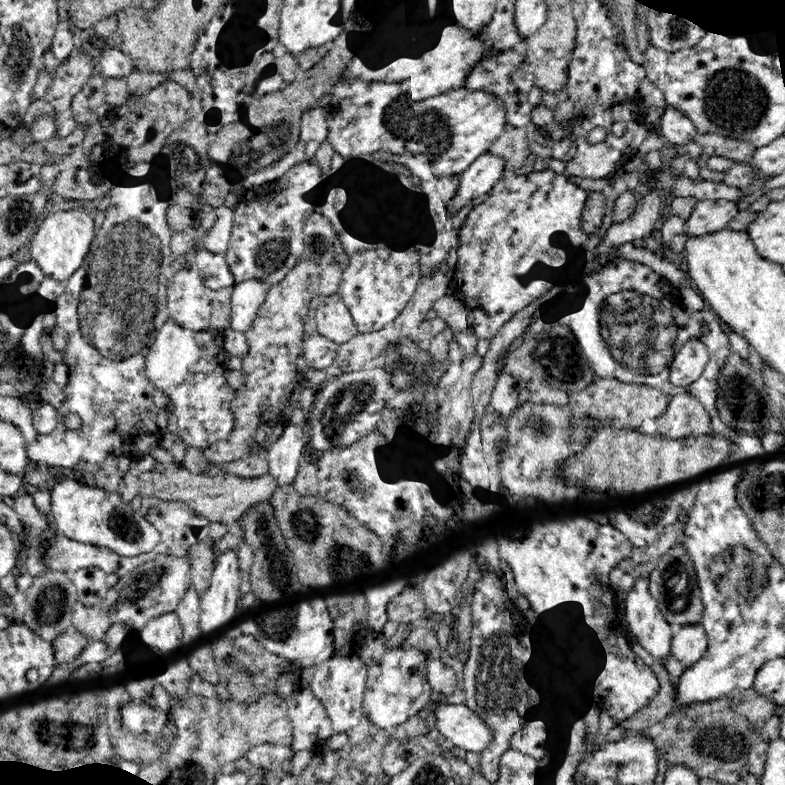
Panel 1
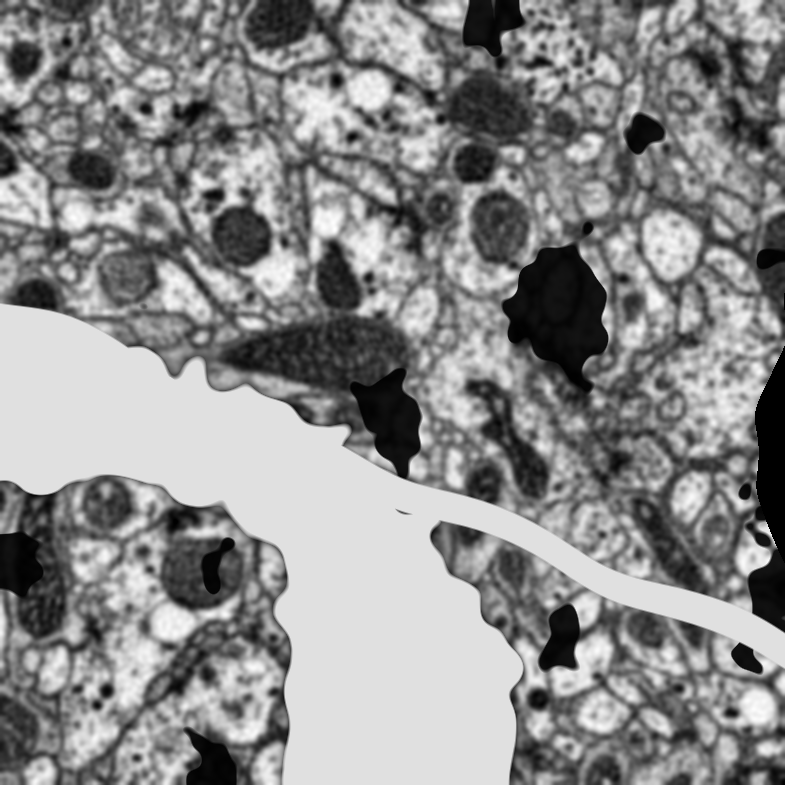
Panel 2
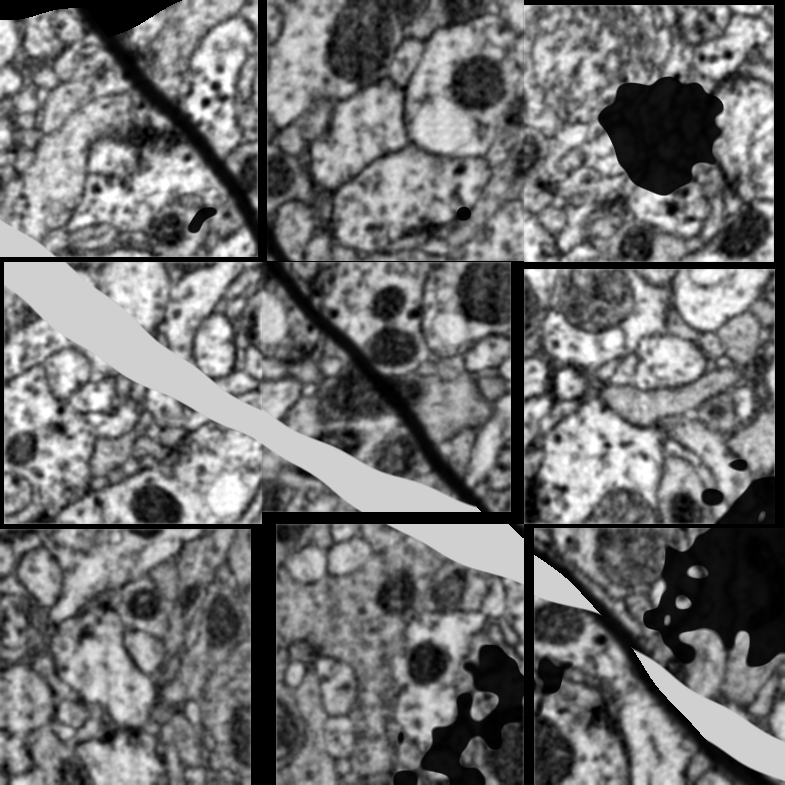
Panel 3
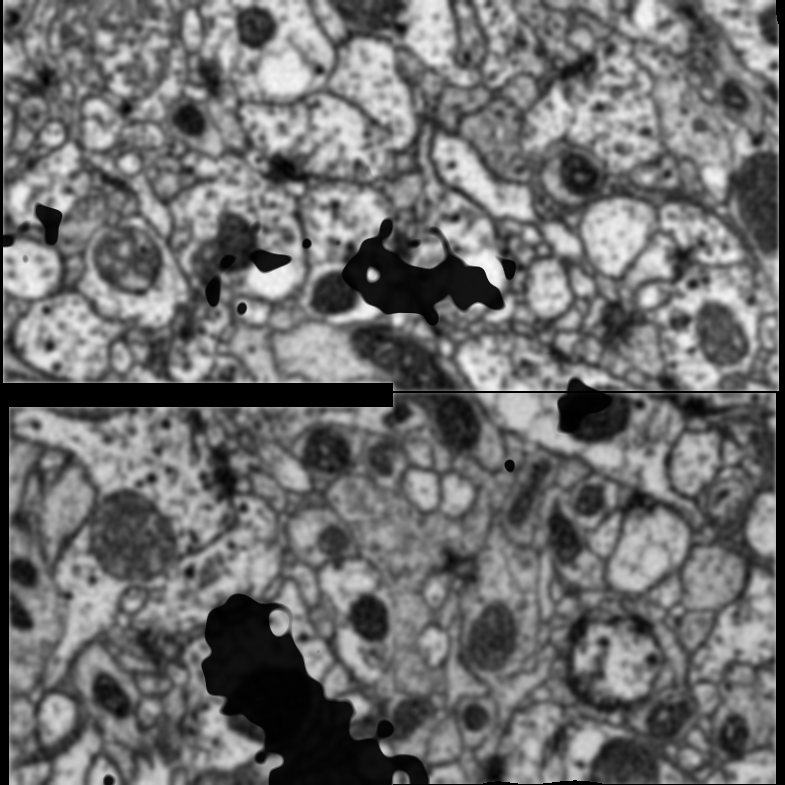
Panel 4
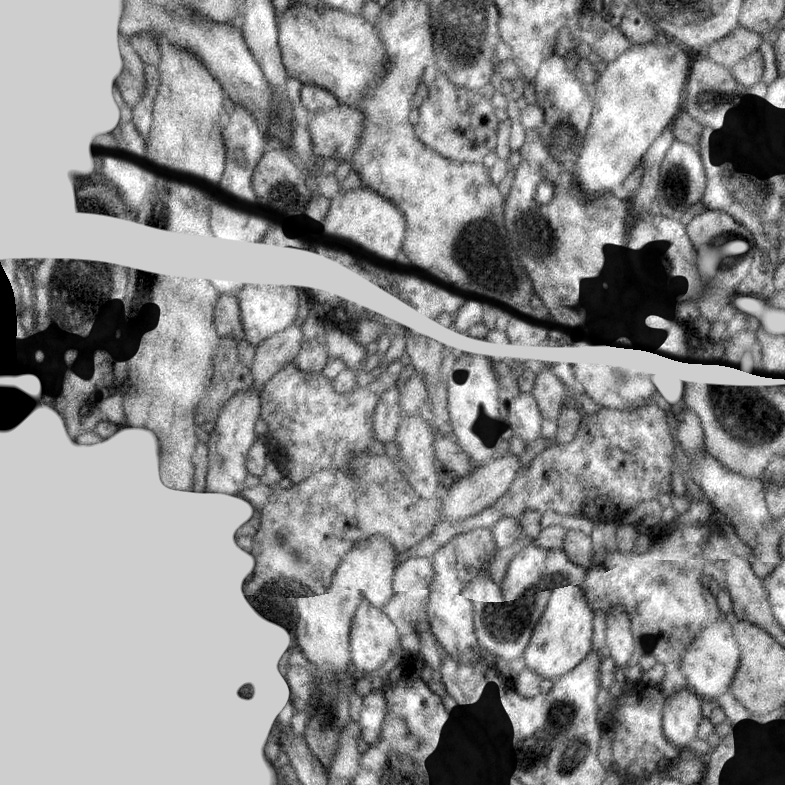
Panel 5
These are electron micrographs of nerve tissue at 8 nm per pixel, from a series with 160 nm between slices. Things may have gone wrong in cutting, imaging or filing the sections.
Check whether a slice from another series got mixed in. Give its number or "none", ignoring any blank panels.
5

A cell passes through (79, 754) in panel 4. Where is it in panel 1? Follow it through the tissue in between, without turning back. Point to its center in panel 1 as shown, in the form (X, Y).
(644, 621)

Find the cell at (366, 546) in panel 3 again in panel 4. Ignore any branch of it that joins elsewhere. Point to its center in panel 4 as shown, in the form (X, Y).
(422, 487)

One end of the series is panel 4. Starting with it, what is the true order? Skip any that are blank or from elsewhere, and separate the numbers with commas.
4, 3, 2, 1

